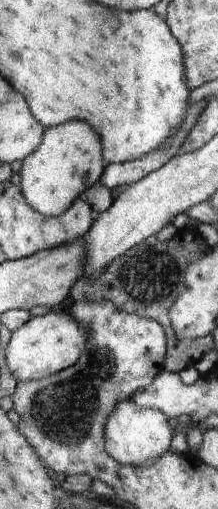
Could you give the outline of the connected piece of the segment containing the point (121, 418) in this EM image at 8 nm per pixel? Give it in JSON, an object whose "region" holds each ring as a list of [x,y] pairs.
{"region":[[[132,400],[121,401],[105,425],[105,452],[121,465],[143,467],[157,463],[170,450],[172,436],[169,419],[161,411],[139,408]]]}

